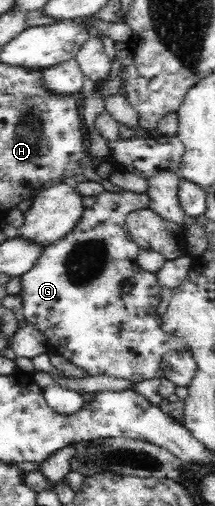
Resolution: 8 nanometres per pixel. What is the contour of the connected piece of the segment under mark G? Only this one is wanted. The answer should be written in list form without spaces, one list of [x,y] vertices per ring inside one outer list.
[[[125,190],[123,194],[106,191],[83,197],[82,203],[83,214],[78,224],[64,238],[44,247],[34,266],[21,276],[18,296],[22,301],[26,321],[32,328],[42,332],[51,350],[91,376],[103,374],[123,377],[134,383],[163,378],[160,362],[164,354],[174,350],[189,350],[182,339],[162,330],[156,308],[162,300],[160,293],[163,286],[158,283],[155,273],[140,268],[137,258],[141,246],[131,239],[126,228],[126,218],[131,212],[148,208],[148,195]]]

